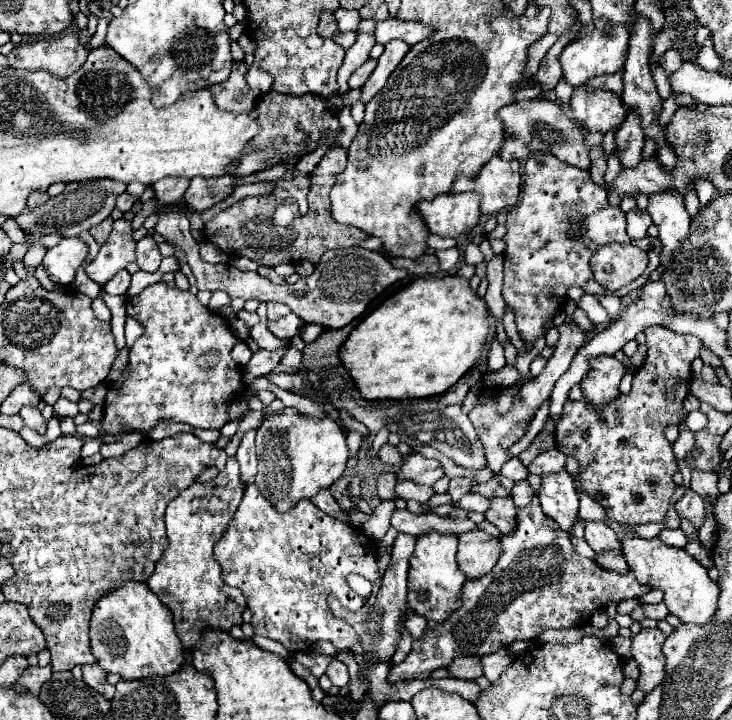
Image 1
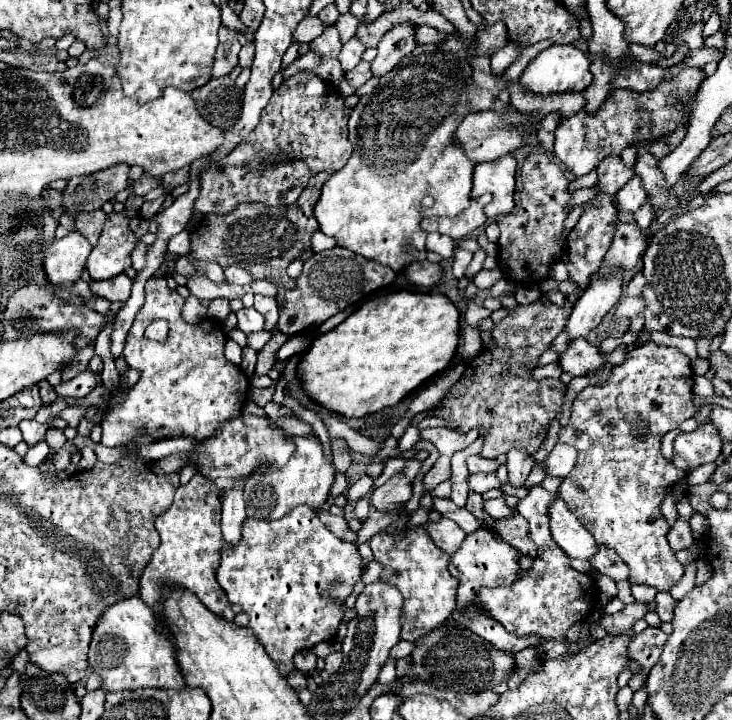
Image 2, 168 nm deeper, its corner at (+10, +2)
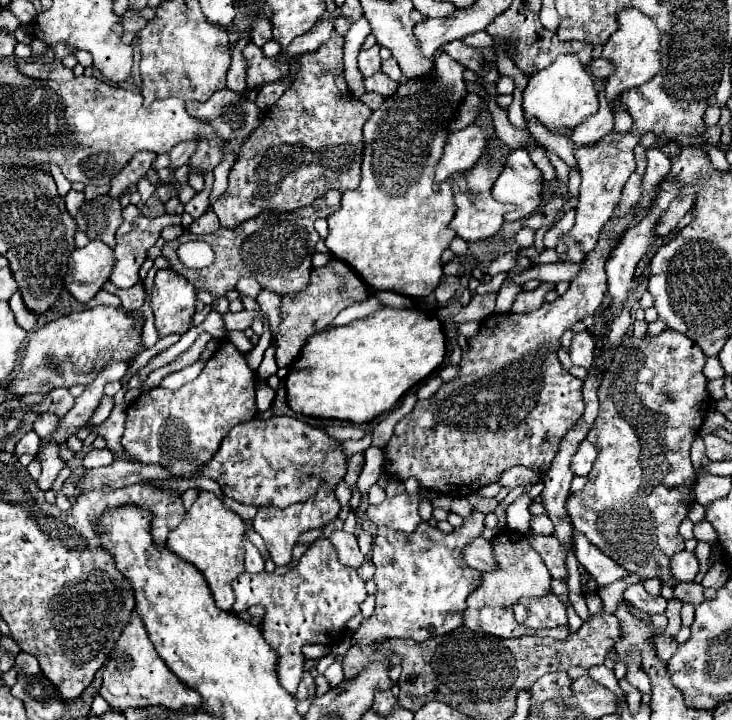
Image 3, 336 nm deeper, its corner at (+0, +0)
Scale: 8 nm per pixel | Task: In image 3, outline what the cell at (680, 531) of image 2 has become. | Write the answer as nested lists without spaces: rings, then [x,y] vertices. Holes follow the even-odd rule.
[[[679,552],[671,558],[671,576],[675,582],[691,582],[699,572],[699,560],[691,552]]]

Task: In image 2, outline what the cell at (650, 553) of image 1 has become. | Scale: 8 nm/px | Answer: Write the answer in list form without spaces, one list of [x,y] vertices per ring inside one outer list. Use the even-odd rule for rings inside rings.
[[[645,342],[631,348],[625,354],[625,364],[613,366],[609,380],[603,386],[587,386],[577,394],[571,406],[571,418],[559,430],[559,440],[577,448],[579,456],[569,476],[563,478],[559,486],[561,498],[567,506],[585,522],[589,532],[599,544],[613,548],[621,560],[629,566],[631,584],[647,584],[659,592],[669,592],[677,580],[683,576],[683,564],[675,558],[667,539],[670,527],[659,512],[659,504],[679,478],[685,476],[683,470],[675,468],[661,456],[661,438],[679,426],[679,422],[693,416],[695,406],[691,402],[693,390],[693,370],[689,358],[671,346],[661,346],[655,342]]]

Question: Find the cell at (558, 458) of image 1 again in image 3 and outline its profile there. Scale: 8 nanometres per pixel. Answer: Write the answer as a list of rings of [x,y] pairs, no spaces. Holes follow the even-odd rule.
[[[585,440],[579,446],[579,452],[577,452],[577,456],[575,456],[573,464],[571,464],[571,470],[575,472],[575,476],[587,476],[591,472],[591,468],[593,468],[593,462],[595,462],[597,454],[599,454],[599,450],[589,440]]]

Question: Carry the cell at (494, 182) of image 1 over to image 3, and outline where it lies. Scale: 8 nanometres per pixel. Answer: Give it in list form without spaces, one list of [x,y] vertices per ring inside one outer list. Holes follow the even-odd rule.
[[[513,150],[507,166],[493,186],[499,202],[514,204],[515,210],[504,215],[507,222],[522,220],[535,212],[543,196],[543,174],[529,158],[527,150]]]

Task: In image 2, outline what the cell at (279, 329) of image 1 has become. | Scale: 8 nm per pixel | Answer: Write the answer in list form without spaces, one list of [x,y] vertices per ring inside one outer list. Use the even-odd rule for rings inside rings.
[[[243,308],[237,312],[237,328],[245,334],[265,330],[265,316],[259,314],[255,308]]]

